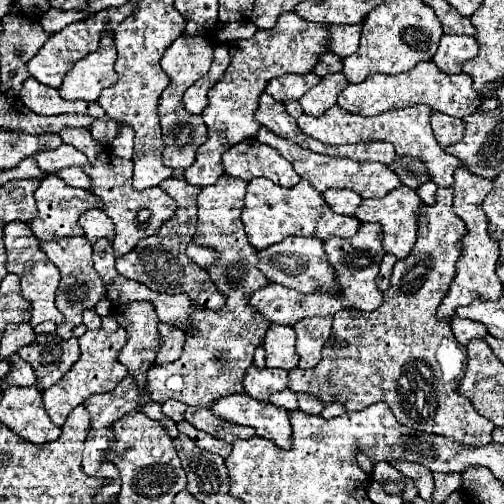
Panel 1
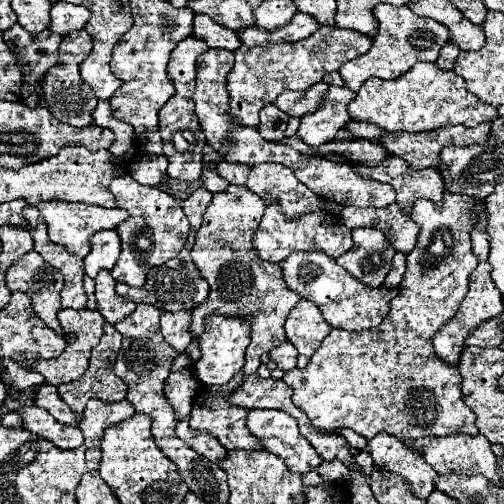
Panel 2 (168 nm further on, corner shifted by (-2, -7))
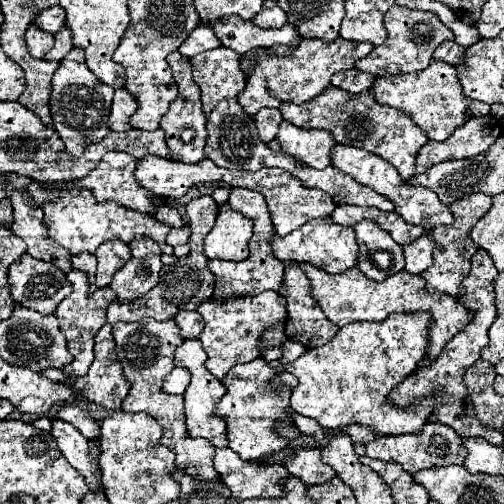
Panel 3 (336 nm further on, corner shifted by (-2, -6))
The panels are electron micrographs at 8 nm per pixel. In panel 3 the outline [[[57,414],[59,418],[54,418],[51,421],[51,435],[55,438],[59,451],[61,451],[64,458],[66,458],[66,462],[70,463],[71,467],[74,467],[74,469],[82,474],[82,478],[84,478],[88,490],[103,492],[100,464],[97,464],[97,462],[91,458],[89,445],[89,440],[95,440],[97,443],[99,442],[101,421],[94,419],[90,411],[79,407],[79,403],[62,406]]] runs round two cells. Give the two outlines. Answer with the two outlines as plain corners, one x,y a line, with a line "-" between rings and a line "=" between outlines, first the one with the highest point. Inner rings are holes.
79,403
62,406
57,414
60,420
77,427
86,439
95,440
97,443
99,442
101,421
94,419
90,411
79,407
=
54,418
51,424
51,435
55,438
66,462
82,474
88,490
103,492
100,464
91,458
89,439
86,439
77,427
59,418

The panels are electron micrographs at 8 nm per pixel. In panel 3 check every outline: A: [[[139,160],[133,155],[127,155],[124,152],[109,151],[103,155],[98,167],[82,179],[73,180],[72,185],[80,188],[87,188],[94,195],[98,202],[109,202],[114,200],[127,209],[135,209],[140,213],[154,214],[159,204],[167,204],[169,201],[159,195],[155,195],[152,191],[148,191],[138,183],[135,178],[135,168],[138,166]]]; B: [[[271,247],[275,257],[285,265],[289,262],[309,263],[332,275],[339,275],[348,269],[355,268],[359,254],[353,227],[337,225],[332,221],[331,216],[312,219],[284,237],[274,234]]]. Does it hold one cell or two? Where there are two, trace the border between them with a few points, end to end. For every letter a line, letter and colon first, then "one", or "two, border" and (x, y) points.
A: one
B: one

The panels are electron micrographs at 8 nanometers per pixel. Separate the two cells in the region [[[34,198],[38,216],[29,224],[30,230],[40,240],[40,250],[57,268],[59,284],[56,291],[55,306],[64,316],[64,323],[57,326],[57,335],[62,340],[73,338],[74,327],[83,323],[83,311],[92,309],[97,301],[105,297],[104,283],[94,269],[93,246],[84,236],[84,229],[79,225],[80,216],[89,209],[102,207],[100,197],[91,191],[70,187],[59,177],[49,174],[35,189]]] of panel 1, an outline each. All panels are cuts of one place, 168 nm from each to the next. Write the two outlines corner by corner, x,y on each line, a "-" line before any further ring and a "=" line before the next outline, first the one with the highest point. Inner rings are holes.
49,174
40,186
35,189
34,198
38,216
29,224
30,230
41,241
55,241
61,237
82,237
84,229
79,225
80,216
89,209
102,207
100,197
93,195
91,191
70,187
59,177
=
85,236
61,237
55,241
41,241
40,250
46,253
46,256
57,268
59,268
59,284
56,291
55,306
59,313
64,316
64,323
57,326
57,335
62,340
68,341
73,338
74,327
83,323
83,311
92,309
97,301
105,297
104,283
100,275
94,269
93,264
93,246

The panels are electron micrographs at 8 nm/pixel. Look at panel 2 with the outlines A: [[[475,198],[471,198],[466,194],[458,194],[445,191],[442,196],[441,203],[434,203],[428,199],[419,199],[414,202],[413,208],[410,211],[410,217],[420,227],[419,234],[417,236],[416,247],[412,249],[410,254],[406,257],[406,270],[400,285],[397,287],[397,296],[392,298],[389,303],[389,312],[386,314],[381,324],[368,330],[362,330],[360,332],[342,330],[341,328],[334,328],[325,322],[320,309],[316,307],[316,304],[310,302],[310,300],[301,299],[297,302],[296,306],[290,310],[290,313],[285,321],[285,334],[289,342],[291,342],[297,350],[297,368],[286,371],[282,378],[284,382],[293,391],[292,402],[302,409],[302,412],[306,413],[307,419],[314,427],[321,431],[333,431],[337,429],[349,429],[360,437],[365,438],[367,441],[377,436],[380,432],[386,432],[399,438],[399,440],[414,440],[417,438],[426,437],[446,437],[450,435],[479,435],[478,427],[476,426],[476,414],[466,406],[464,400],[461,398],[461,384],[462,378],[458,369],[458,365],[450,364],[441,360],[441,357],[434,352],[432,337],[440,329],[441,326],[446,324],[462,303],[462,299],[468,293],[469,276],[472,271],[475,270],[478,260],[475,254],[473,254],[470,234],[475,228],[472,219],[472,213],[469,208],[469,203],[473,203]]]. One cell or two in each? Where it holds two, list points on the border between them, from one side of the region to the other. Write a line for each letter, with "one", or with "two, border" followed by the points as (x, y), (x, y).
A: two, border (333, 329), (321, 340), (307, 365), (303, 368), (297, 368)

